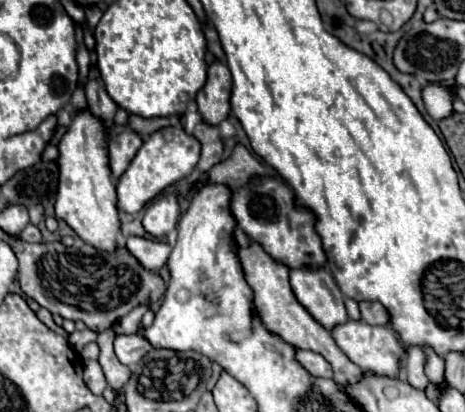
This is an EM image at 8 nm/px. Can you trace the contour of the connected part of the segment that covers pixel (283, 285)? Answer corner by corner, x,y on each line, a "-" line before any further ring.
251,243
251,247
247,249
237,249
239,253
239,259
241,259
241,265
243,265
243,273
245,273
245,279
249,283
249,287
253,289
255,293
255,309
257,309
257,315
261,317
261,321
265,323
265,327
271,331
271,333
277,333
281,335
287,343
291,343
293,347
297,349
309,349
309,351
315,351
319,355
323,355
335,375
333,379
341,385
341,387
349,387
353,383
359,383
363,379
363,369
357,367
339,347
337,343
333,341
331,333
327,329
323,329
311,315
309,311
295,299
293,291
291,291
291,285
289,285
289,269
283,267
283,265
277,265
265,251
259,243

